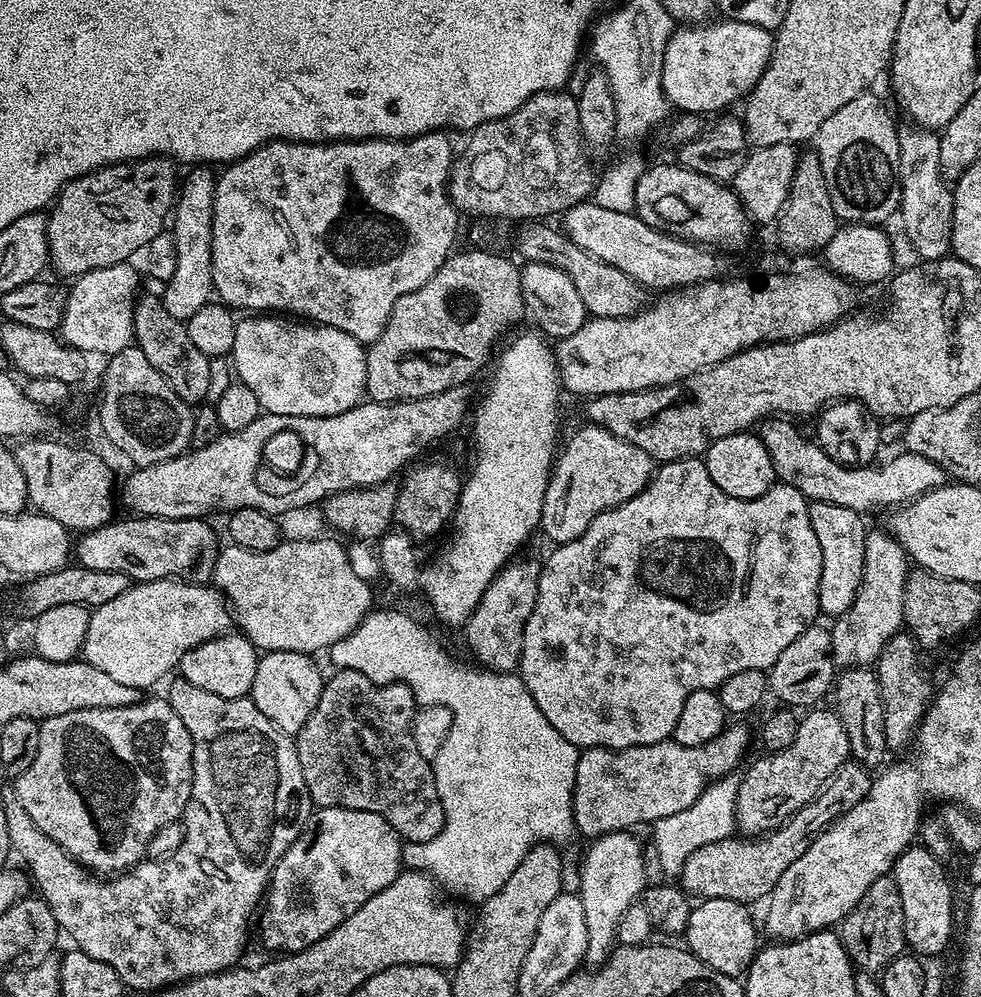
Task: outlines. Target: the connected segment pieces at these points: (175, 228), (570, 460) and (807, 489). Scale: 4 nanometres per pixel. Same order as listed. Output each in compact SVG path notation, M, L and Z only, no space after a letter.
M196 166L188 177L183 177L178 188L178 195L170 213L170 231L174 238L174 247L178 249L175 259L174 274L163 285L162 299L166 314L179 320L188 321L198 314L202 306L213 299L212 287L212 227L214 226L214 194L216 176L208 166Z
M589 423L587 427L578 429L569 438L568 445L559 449L548 478L540 528L553 545L578 538L598 514L634 498L652 478L654 461L646 450L619 440L599 424Z
M772 418L758 432L770 458L774 462L777 477L783 483L794 486L810 502L830 502L834 506L846 506L861 514L869 514L875 508L895 510L926 494L931 488L940 488L946 482L944 469L930 458L904 450L901 456L875 466L849 466L834 462L820 449L819 443L807 440L787 419Z

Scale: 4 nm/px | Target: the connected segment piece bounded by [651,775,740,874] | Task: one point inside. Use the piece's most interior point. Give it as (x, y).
(712, 817)

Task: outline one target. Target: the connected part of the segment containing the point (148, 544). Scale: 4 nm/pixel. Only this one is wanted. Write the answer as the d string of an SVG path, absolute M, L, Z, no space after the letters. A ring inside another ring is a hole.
M136 516L132 520L113 519L111 524L103 524L100 528L95 528L92 532L83 533L75 541L74 544L74 560L77 565L86 570L110 570L110 574L126 574L129 581L143 582L145 580L187 580L189 584L208 584L214 574L214 566L216 559L220 553L222 544L221 541L216 541L216 532L208 525L207 519L201 518L198 520L171 520L170 518L154 518L153 516Z

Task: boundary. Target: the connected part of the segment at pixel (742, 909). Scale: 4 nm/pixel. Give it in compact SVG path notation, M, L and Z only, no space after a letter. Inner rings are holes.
M730 898L701 899L693 907L686 930L682 934L683 939L688 939L686 941L688 951L693 952L706 966L718 970L718 974L726 974L737 978L743 977L747 973L748 967L752 965L752 959L755 958L758 951L758 943L756 944L758 924L757 921L756 924L752 921L752 916L748 911L750 911L749 905L739 904Z

